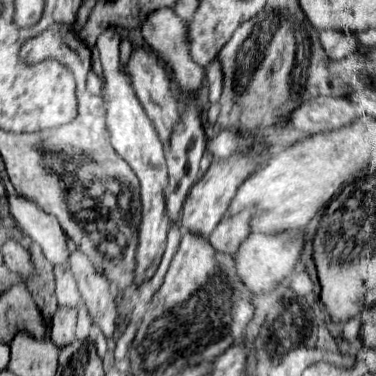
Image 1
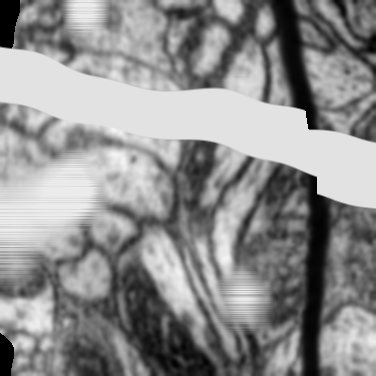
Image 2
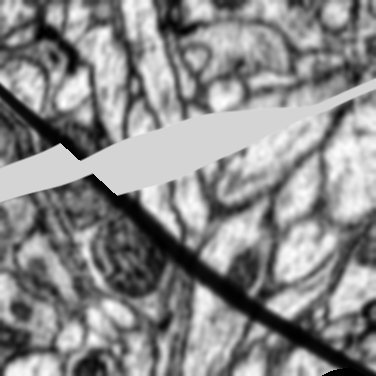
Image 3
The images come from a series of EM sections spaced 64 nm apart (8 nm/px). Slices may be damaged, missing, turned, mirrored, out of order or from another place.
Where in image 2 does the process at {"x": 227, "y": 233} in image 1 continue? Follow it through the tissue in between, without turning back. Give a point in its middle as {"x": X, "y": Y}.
{"x": 105, "y": 227}

